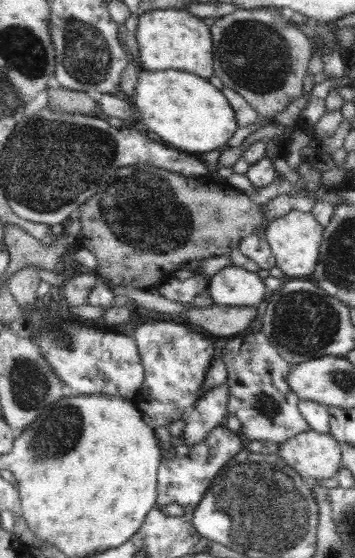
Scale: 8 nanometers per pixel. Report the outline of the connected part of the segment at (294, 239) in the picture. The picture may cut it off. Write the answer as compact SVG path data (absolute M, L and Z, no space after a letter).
M297 209L288 211L284 216L271 220L265 227L266 241L269 250L275 259L275 266L285 275L285 279L294 276L310 276L317 266L320 246L325 228L314 219L311 212L302 212Z

